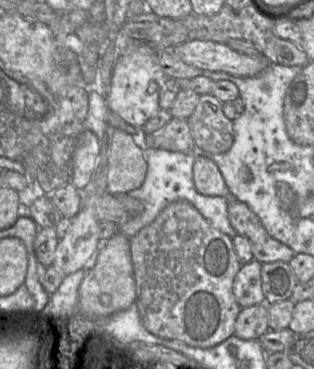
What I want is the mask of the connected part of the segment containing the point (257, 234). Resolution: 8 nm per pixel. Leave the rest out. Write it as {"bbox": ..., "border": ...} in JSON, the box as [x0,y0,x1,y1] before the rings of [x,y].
{"bbox":[228,198,295,264],"border":[[[230,198],[228,216],[237,234],[248,239],[254,260],[261,264],[276,261],[289,263],[294,257],[295,252],[271,237],[259,217],[244,202]]]}

